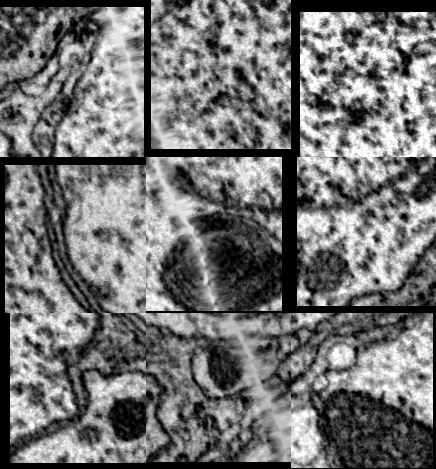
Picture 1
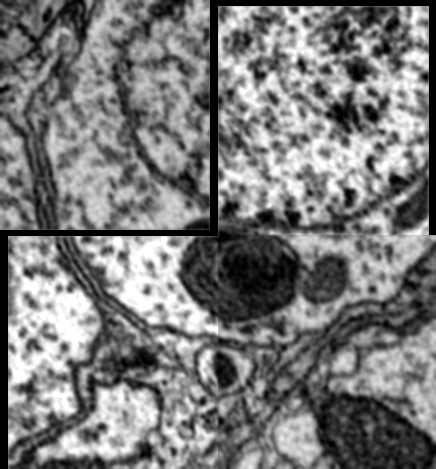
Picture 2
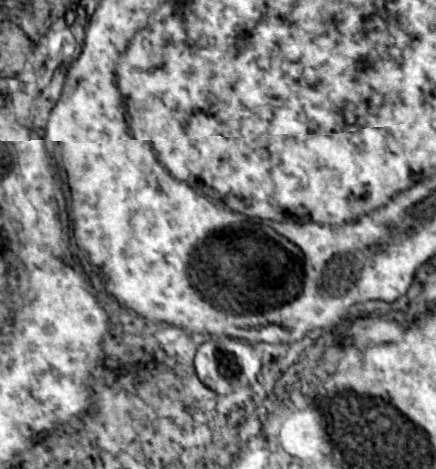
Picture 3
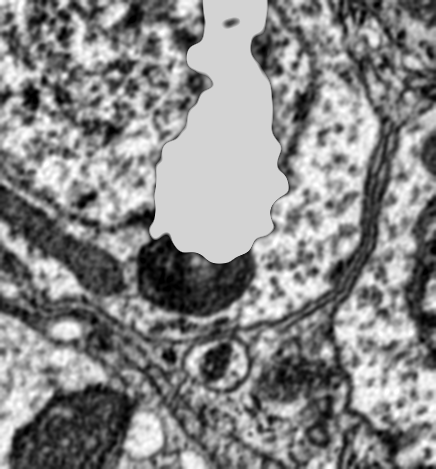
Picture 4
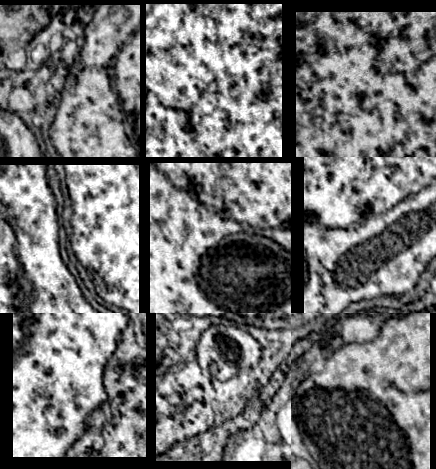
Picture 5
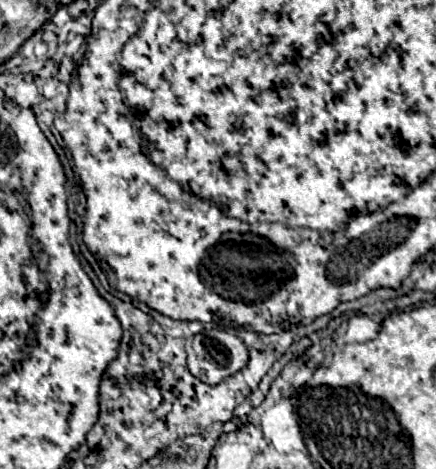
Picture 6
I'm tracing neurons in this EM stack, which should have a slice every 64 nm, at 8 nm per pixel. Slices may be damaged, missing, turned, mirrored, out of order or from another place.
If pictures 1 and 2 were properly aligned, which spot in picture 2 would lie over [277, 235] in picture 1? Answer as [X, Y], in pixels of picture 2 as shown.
[288, 242]

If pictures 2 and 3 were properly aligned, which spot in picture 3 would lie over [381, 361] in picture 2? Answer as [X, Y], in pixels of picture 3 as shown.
[388, 360]

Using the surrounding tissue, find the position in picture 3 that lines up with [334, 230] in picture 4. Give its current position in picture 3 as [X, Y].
[108, 229]

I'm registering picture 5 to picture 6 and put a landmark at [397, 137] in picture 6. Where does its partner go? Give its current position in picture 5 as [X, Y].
[402, 149]

